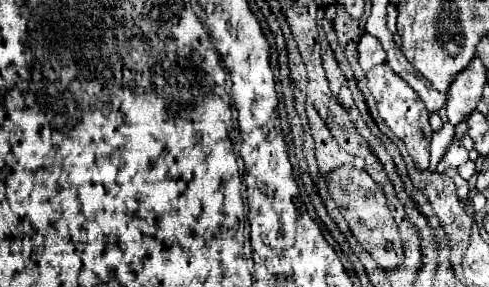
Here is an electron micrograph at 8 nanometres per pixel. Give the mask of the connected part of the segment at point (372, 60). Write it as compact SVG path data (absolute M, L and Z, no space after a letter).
M366 33L361 38L359 43L359 65L363 71L369 71L371 67L385 63L386 53L380 41Z

